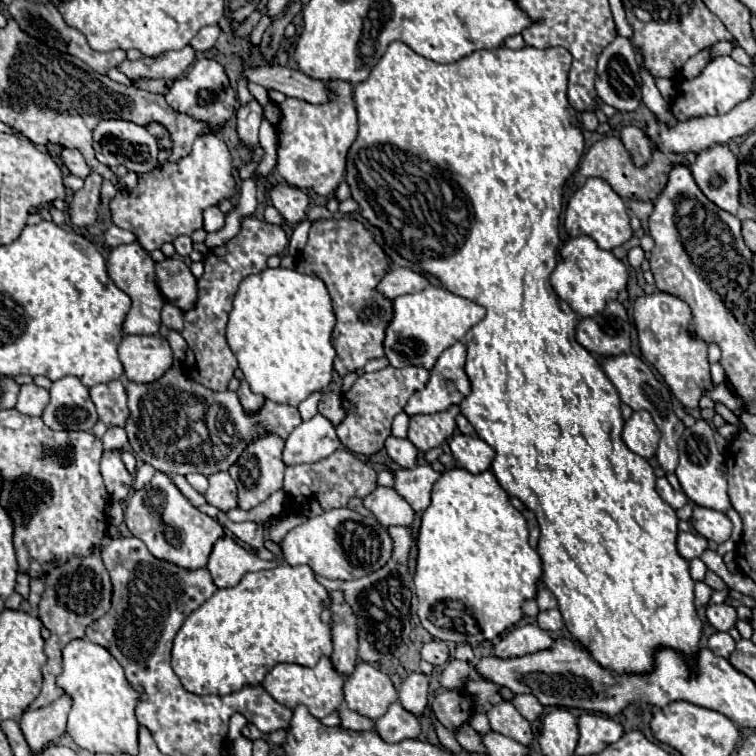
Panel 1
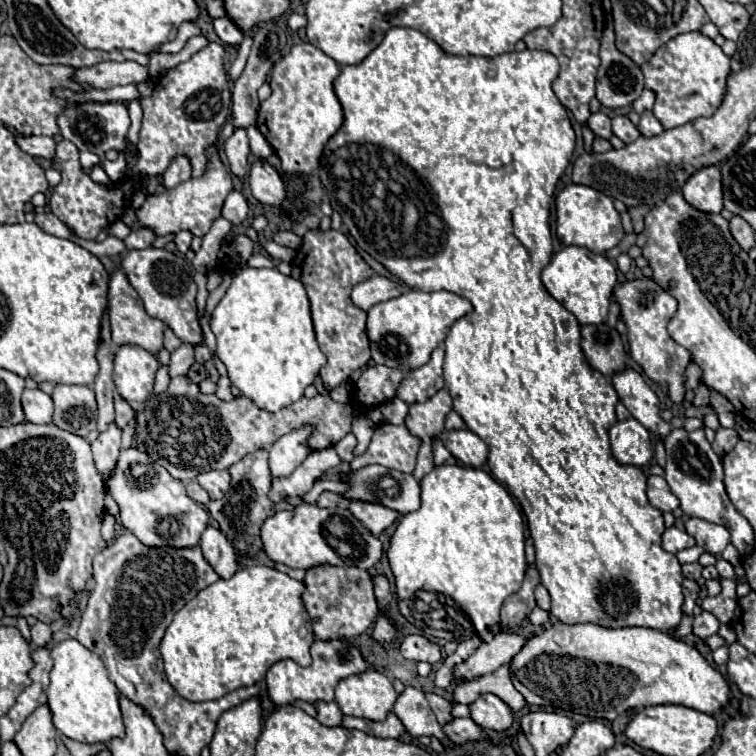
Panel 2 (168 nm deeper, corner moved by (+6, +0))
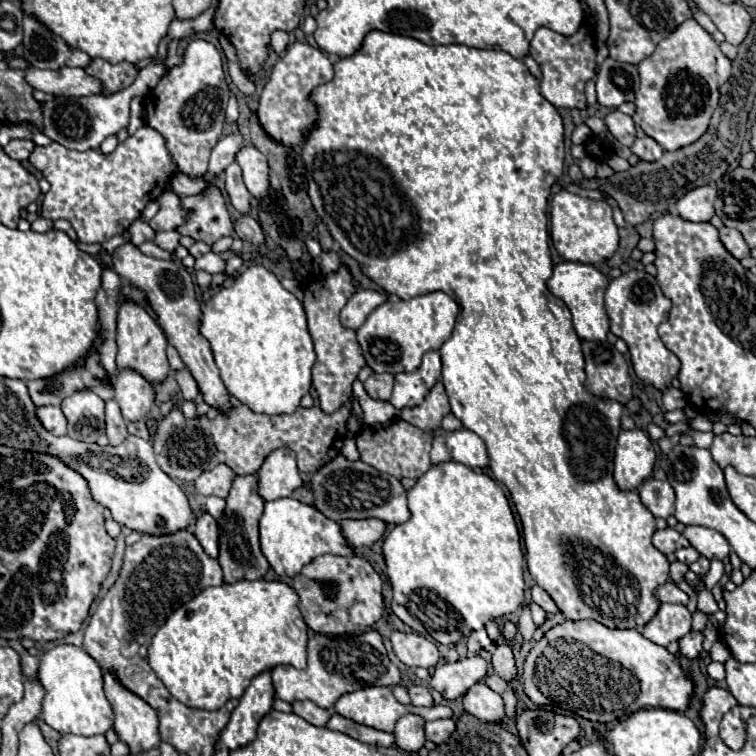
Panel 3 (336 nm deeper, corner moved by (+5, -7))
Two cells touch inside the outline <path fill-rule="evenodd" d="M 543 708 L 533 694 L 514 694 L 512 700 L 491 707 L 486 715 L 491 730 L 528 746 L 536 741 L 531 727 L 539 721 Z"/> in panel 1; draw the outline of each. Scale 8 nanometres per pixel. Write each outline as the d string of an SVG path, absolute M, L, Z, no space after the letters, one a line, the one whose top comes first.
M514 694L510 702L530 723L537 723L542 716L544 706L533 694Z
M504 700L491 707L486 715L491 730L496 733L515 739L515 741L525 746L536 741L531 731L533 723L524 719L521 713L511 704L510 700Z

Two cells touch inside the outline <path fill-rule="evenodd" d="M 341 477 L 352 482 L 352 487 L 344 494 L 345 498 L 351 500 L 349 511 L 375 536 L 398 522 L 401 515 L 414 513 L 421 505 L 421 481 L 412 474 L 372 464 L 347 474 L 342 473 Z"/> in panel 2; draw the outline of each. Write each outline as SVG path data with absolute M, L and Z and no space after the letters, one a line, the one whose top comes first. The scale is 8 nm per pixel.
M372 464L362 469L342 473L343 480L352 482L352 487L344 494L349 500L368 501L370 503L381 503L389 509L398 511L400 515L414 513L421 505L421 481L414 475L402 471L387 469L383 465Z
M351 500L348 508L375 536L379 536L401 518L398 511L389 509L389 507L381 505L381 503Z

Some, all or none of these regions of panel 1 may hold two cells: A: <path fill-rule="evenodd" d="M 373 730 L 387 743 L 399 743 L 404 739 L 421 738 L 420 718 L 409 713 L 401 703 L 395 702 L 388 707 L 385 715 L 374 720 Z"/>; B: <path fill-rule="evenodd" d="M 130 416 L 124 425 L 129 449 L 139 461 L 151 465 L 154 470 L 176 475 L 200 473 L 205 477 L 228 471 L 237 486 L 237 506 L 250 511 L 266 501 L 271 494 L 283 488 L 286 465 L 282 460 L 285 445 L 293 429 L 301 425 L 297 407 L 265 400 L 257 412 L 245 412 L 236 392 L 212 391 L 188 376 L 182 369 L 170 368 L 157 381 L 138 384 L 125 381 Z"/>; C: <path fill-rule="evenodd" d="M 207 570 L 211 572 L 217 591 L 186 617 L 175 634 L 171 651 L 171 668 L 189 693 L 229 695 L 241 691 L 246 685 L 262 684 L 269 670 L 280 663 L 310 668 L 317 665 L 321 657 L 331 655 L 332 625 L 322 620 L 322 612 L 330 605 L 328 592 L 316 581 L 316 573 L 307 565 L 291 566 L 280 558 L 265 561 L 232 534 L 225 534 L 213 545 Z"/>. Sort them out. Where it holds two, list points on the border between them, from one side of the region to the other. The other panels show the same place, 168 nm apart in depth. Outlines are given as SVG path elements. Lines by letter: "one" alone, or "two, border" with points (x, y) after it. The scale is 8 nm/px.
A: one
B: two, border (283, 439), (271, 433), (258, 437), (244, 449), (228, 470)
C: two, border (282, 563), (271, 568), (247, 572), (233, 586), (217, 588)

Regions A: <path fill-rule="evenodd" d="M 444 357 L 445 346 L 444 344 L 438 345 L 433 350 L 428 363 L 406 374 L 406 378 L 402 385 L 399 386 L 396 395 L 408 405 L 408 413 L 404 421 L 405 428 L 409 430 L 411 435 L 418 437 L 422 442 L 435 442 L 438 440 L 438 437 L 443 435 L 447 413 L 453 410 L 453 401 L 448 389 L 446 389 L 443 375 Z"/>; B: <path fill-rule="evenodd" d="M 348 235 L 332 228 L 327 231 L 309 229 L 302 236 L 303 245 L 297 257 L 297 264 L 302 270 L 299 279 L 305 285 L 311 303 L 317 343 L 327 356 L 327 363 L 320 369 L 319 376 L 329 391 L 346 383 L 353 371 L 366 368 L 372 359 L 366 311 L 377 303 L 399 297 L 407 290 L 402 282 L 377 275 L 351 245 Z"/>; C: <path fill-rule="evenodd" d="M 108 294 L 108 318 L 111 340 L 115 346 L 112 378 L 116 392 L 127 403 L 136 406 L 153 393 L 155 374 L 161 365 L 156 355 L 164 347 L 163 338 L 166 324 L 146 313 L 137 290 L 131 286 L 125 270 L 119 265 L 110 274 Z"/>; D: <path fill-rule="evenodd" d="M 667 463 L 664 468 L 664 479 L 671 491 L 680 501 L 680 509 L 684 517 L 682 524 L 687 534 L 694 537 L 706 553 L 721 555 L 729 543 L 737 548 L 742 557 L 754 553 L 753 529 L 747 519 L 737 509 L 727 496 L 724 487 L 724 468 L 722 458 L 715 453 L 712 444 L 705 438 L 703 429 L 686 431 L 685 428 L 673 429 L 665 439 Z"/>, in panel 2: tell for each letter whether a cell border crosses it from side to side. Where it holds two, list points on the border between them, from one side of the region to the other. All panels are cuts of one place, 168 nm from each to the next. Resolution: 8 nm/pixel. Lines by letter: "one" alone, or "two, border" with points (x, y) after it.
A: two, border (445, 389), (441, 388), (423, 402), (414, 402), (408, 406)
B: two, border (375, 274), (359, 282), (350, 292), (352, 302), (365, 312)
C: two, border (115, 347), (126, 343), (138, 344), (155, 355)
D: two, border (685, 517), (696, 516), (721, 524), (728, 531), (730, 542)

